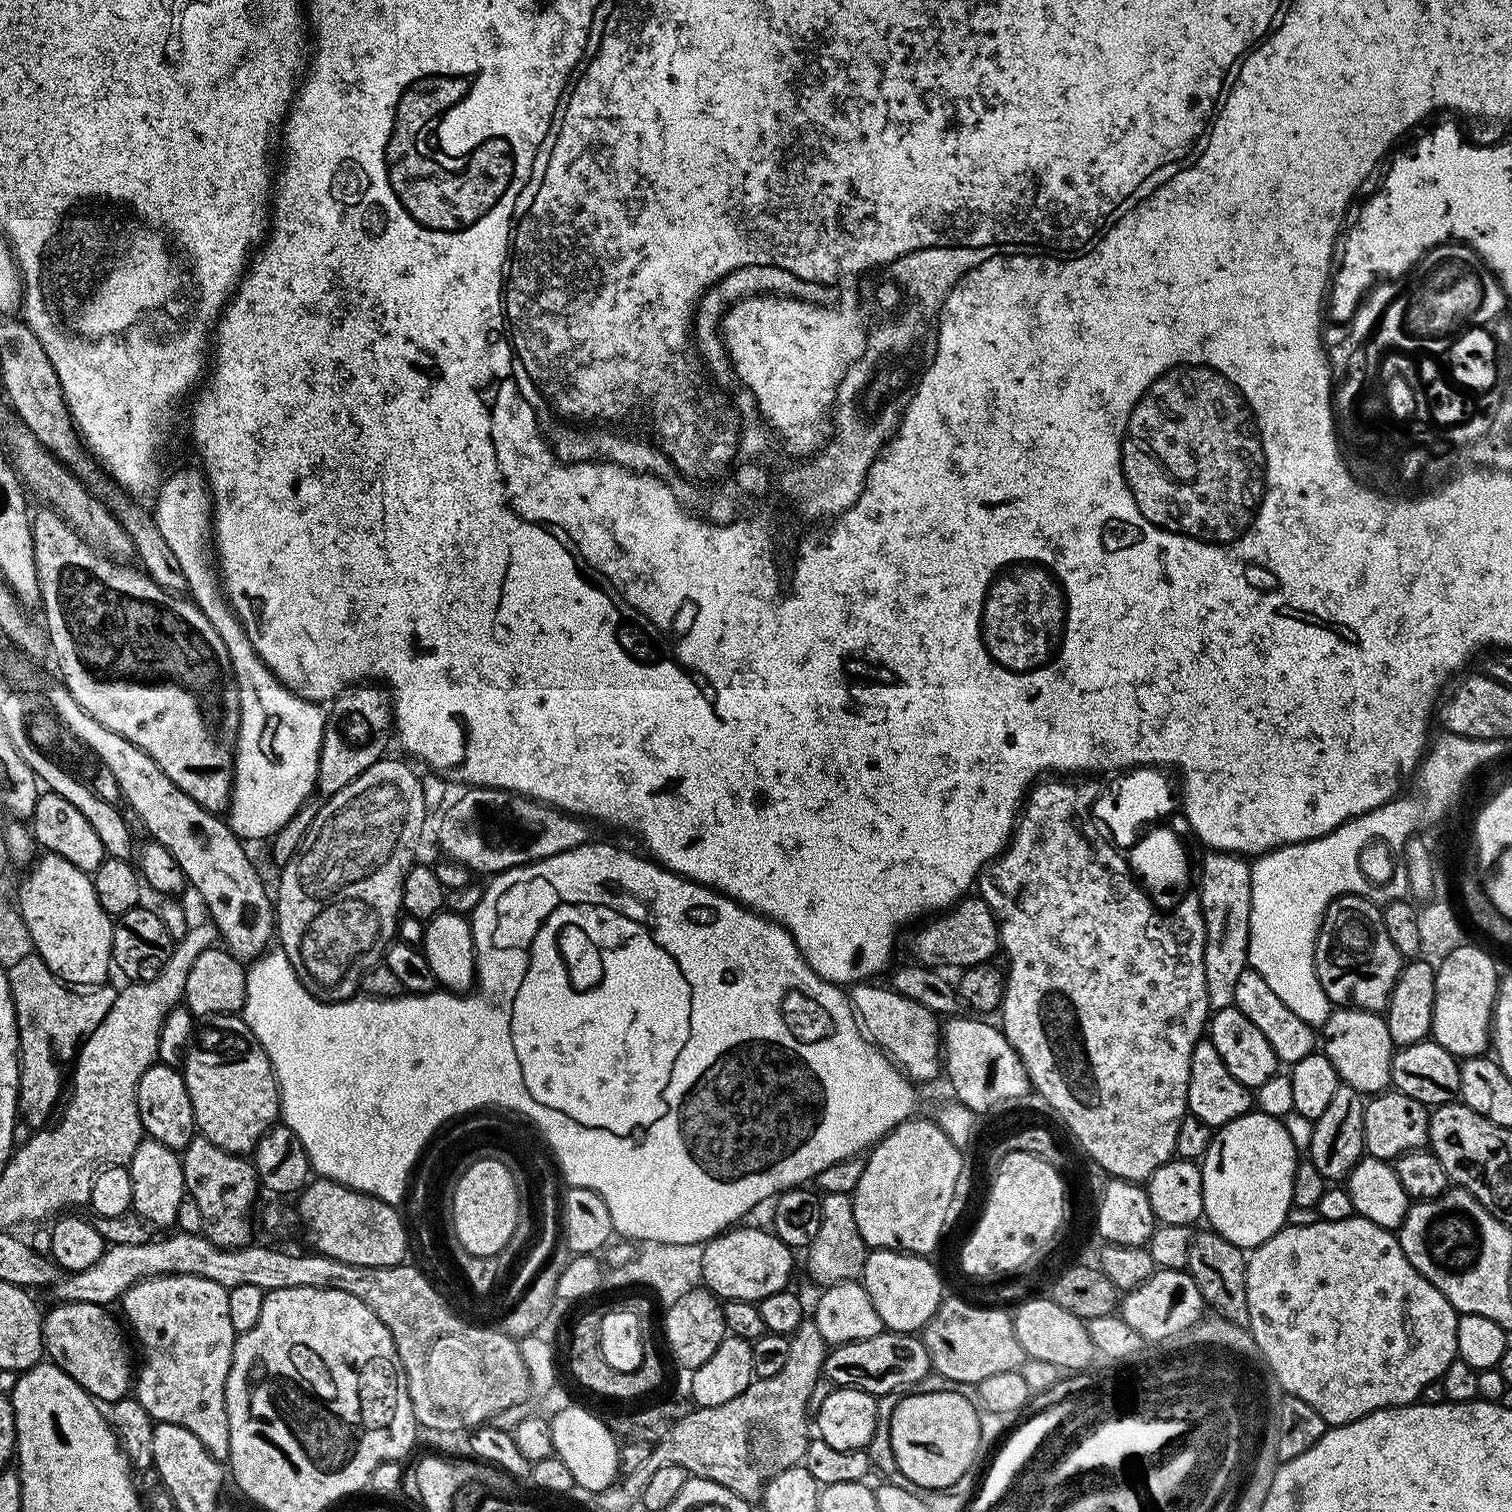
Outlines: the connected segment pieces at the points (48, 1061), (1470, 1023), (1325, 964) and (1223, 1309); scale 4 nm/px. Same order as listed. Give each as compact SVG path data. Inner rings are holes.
M35 954L19 959L12 968L7 969L7 974L8 988L12 991L12 1003L16 1006L16 1026L20 1038L18 1116L23 1123L28 1125L29 1129L39 1130L53 1119L57 1111L58 1101L61 1099L60 1087L63 1084L65 1087L66 1069L73 1063L78 1045L83 1037L88 1036L100 1025L102 1018L106 1018L106 1014L110 1014L110 1006L114 1006L117 989L108 988L109 986L96 986L91 990L77 990L58 979L46 966L44 959Z
M1461 942L1450 951L1443 961L1435 965L1434 1002L1432 1003L1431 1039L1451 1052L1457 1058L1481 1055L1489 1047L1492 1030L1492 1010L1496 1007L1498 975L1496 964L1488 952L1483 952L1476 944Z
M1348 898L1335 901L1326 920L1326 930L1316 936L1316 973L1324 986L1328 999L1336 1006L1364 1008L1368 1012L1383 1013L1388 996L1402 967L1402 957L1384 932L1384 918L1379 907L1368 912L1368 924L1376 932L1344 932L1352 924L1352 904ZM1351 976L1361 976L1364 984L1344 984Z
M1211 1230L1197 1231L1193 1235L1186 1270L1194 1278L1205 1305L1215 1315L1226 1318L1235 1324L1247 1325L1248 1323L1247 1269L1245 1249L1234 1246L1226 1238L1222 1238L1218 1233Z

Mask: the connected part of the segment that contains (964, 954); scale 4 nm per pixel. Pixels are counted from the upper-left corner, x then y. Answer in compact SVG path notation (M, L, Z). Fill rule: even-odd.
M976 894L965 895L951 908L933 915L917 928L920 929L912 936L912 952L916 955L913 957L925 966L949 964L955 970L963 970L976 964L989 963L992 955L1001 951L1000 926L986 901Z

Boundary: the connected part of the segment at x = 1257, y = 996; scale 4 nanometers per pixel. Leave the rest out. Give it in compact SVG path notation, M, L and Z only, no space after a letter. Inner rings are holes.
M1251 966L1245 968L1244 973L1239 975L1231 1003L1238 1010L1242 1010L1242 1014L1246 1014L1246 1018L1250 1018L1250 1022L1254 1022L1258 1030L1262 1030L1266 1042L1274 1046L1274 1054L1281 1065L1297 1064L1309 1053L1317 1051L1317 1029L1302 1022L1302 1018L1298 1018L1298 1014L1294 1014L1294 1010L1290 1010L1290 1006L1286 1006L1286 1002L1282 1002L1282 998L1278 998L1278 994L1274 994L1270 986L1266 986L1266 978L1262 978L1262 974L1255 972Z

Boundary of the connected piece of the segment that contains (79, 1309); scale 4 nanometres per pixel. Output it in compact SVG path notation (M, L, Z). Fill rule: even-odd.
M60 1302L55 1306L57 1308L52 1308L49 1312L47 1309L44 1316L47 1359L70 1374L70 1378L74 1378L78 1386L85 1388L93 1400L115 1401L127 1397L134 1388L134 1360L132 1364L121 1321L116 1321L108 1313L111 1311L102 1304Z

